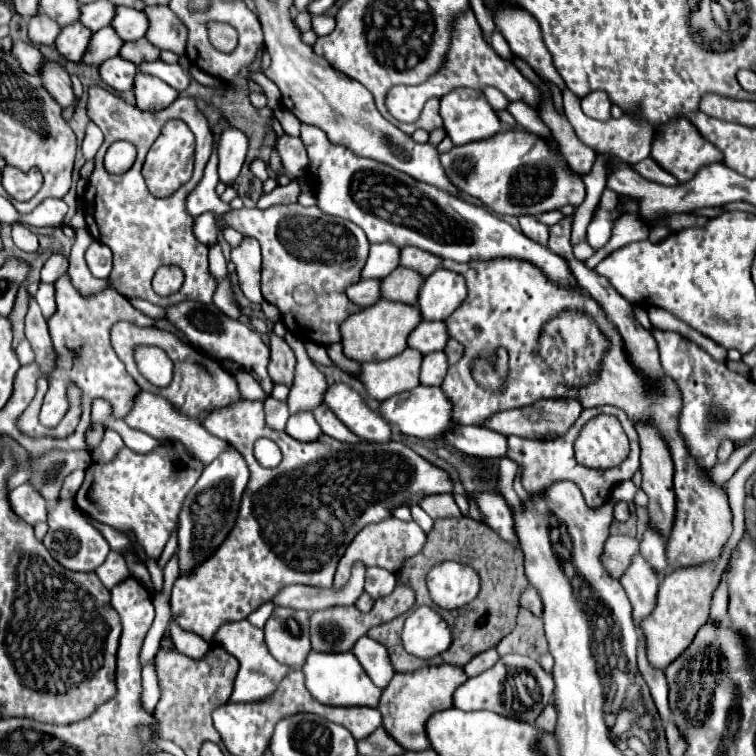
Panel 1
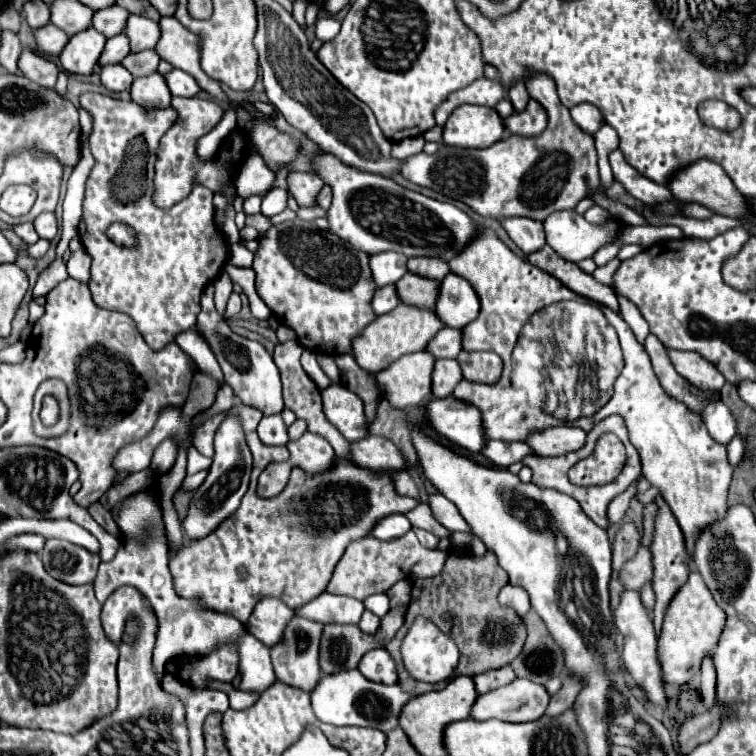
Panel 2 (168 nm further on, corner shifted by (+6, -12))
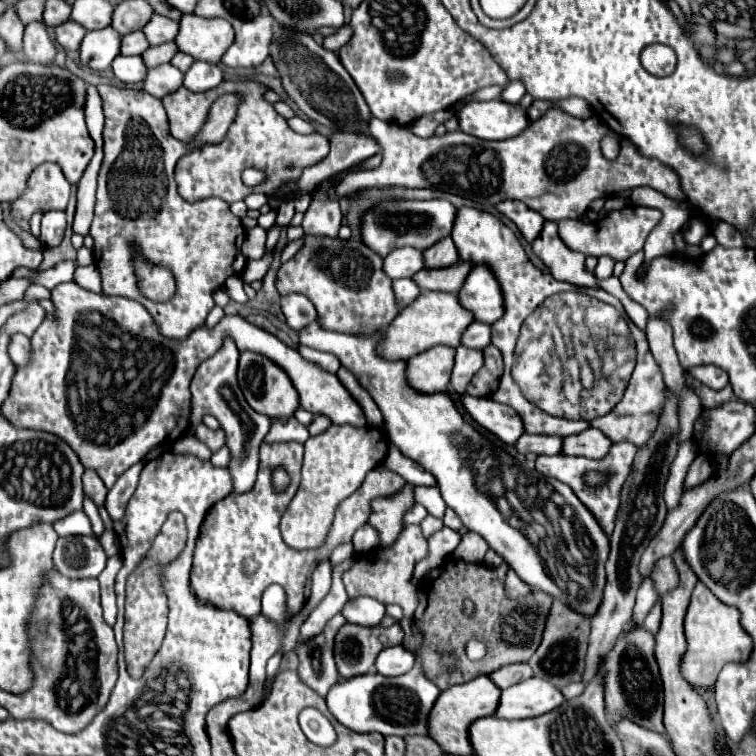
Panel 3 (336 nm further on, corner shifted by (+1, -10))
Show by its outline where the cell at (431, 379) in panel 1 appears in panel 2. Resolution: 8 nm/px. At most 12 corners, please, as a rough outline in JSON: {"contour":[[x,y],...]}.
{"contour":[[436,360],[432,396],[450,396],[462,372],[456,360]]}

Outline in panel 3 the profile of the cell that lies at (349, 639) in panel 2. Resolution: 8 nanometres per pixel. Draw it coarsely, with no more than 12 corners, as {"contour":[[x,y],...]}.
{"contour":[[341,626],[335,662],[343,678],[373,672],[383,648],[403,640],[391,628]]}

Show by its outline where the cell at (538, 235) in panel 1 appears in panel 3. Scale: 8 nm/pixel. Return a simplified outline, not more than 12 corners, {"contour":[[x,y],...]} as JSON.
{"contour":[[523,202],[495,208],[517,224],[527,242],[539,236],[545,220]]}

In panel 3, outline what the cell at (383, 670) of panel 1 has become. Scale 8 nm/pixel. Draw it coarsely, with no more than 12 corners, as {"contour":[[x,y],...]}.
{"contour":[[403,646],[385,648],[375,668],[383,676],[411,670],[413,654]]}

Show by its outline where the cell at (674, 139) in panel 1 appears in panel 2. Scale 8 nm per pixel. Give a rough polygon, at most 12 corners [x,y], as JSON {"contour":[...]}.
{"contour":[[698,160],[670,176],[674,198],[750,216],[722,166]]}

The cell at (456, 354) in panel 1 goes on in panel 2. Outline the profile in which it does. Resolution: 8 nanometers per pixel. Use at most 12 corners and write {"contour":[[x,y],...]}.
{"contour":[[460,352],[470,382],[496,382],[502,358],[494,352]]}

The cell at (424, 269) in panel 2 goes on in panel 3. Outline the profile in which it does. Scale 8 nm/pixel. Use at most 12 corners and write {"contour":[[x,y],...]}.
{"contour":[[451,236],[425,250],[427,268],[459,262]]}

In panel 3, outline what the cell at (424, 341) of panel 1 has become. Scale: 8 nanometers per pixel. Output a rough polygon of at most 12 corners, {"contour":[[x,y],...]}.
{"contour":[[473,322],[461,344],[481,350],[491,344],[491,324]]}

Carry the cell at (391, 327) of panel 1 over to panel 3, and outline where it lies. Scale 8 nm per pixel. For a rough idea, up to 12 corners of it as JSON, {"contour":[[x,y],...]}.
{"contour":[[421,292],[385,328],[379,354],[457,348],[475,316],[459,296]]}

